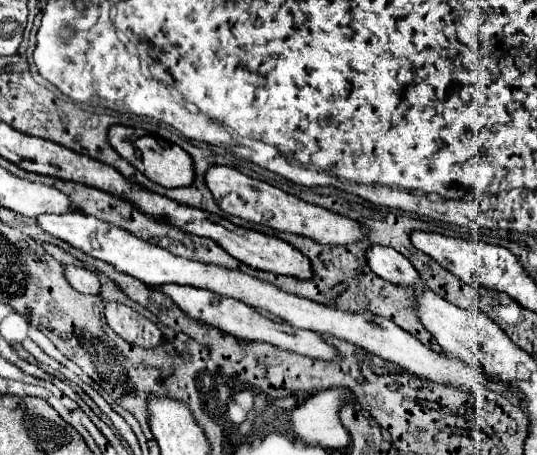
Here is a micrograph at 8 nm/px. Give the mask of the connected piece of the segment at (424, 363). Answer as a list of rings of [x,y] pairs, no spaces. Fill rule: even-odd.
[[[72,211],[72,213],[46,213],[46,215],[38,215],[36,223],[50,233],[56,239],[66,241],[68,245],[80,249],[82,253],[94,257],[94,259],[102,259],[106,263],[110,263],[116,271],[122,271],[126,275],[136,277],[138,281],[144,281],[146,285],[166,285],[166,283],[178,283],[178,285],[192,285],[192,287],[200,287],[200,289],[210,289],[214,293],[226,295],[226,297],[234,297],[244,301],[246,305],[252,307],[262,307],[274,315],[278,315],[282,321],[298,327],[298,329],[310,329],[316,333],[330,333],[336,335],[340,339],[346,339],[386,361],[392,361],[400,367],[404,367],[406,371],[436,381],[436,383],[446,383],[446,385],[454,385],[460,387],[464,391],[476,391],[478,383],[482,383],[486,389],[502,393],[504,397],[510,397],[510,393],[516,395],[516,391],[510,391],[506,385],[502,383],[490,383],[482,371],[482,367],[468,367],[462,361],[448,357],[448,355],[440,355],[434,353],[432,349],[424,347],[416,337],[412,337],[410,333],[406,333],[404,329],[400,329],[396,323],[370,315],[370,313],[346,313],[334,307],[326,307],[320,305],[316,301],[310,299],[302,299],[298,295],[292,293],[284,293],[278,287],[264,283],[256,277],[250,277],[246,273],[240,271],[230,271],[230,269],[220,269],[216,265],[204,265],[198,261],[188,261],[182,257],[172,255],[170,251],[152,245],[148,241],[142,241],[138,237],[134,237],[132,233],[126,233],[120,227],[114,227],[106,221],[100,221],[96,217],[84,215],[80,211]]]

